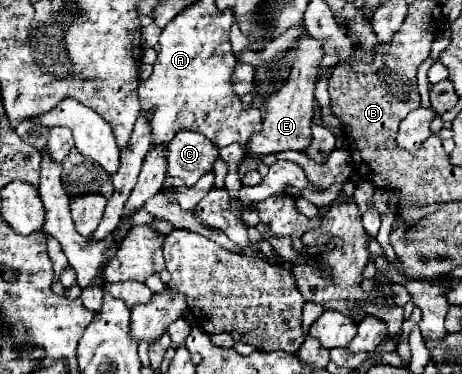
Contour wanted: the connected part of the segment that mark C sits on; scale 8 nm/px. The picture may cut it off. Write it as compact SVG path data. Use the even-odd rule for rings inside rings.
M182 130L168 144L168 176L180 178L186 186L194 186L202 172L212 168L218 148L200 132Z

